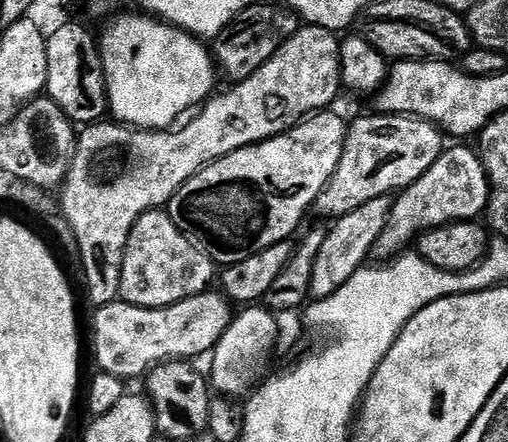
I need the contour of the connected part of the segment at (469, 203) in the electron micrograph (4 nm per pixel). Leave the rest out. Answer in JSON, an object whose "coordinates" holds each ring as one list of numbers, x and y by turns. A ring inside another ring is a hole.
{"coordinates":[[450,157,450,161,442,161,442,165,438,165,438,169,434,169,434,173,426,171,413,185,413,193,414,205,410,200,404,198,406,197,404,195,399,196,402,198,399,199,398,197,393,202,388,222,377,240,376,247,378,251,390,253,386,255,397,254,406,247,404,245,410,239,412,241,419,234,421,229,449,224,454,220,473,220,481,216,487,208,489,197,489,181,486,174,486,166,482,164,480,157,474,161,462,161,462,157]]}

